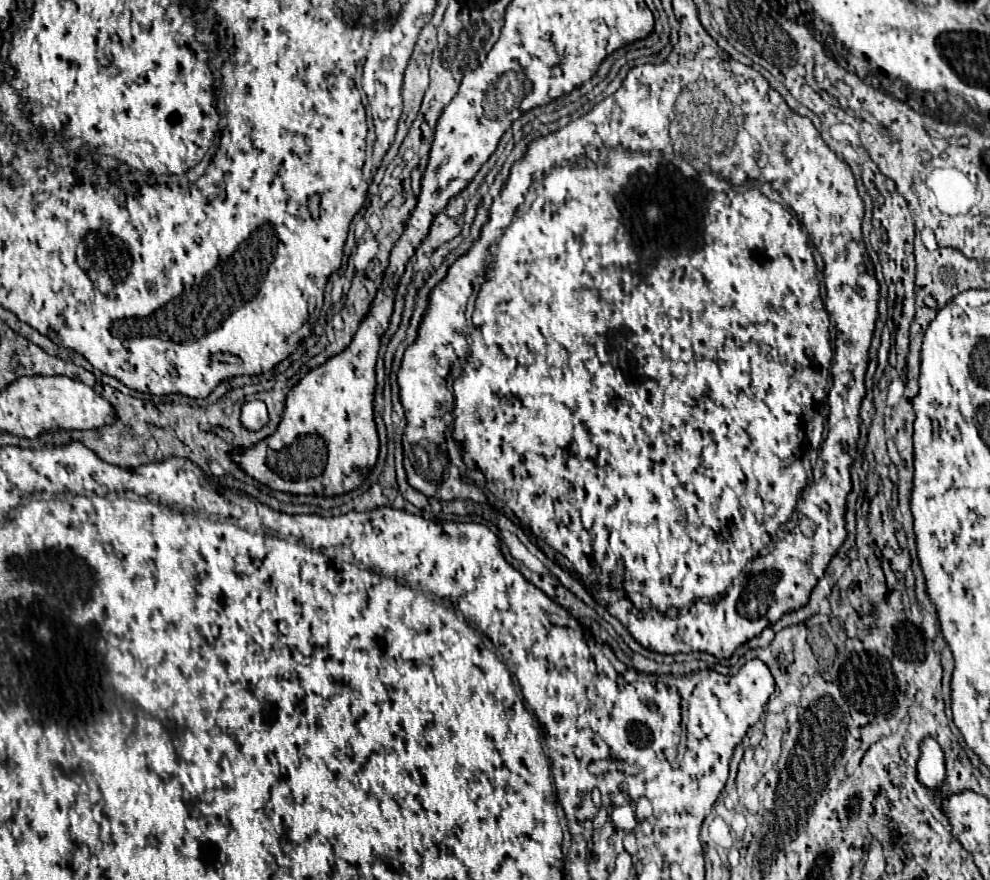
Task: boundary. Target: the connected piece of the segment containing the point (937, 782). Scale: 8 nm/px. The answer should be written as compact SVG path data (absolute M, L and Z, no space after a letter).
M926 737L920 745L920 759L918 759L918 781L928 789L938 789L946 779L946 763L944 753L934 737Z

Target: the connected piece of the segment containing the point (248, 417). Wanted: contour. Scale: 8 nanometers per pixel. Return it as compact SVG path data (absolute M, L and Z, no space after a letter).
M248 401L248 403L244 403L240 419L242 419L242 425L252 429L252 431L262 429L270 421L266 403L264 401Z

